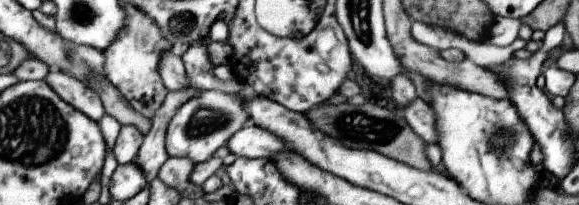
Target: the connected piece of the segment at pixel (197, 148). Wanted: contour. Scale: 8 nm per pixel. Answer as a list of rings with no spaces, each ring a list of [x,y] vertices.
[[[223,90],[203,91],[199,96],[186,100],[171,117],[164,134],[164,147],[168,157],[189,158],[193,164],[211,157],[211,154],[224,146],[233,132],[249,123],[249,114],[243,102],[230,92]]]

